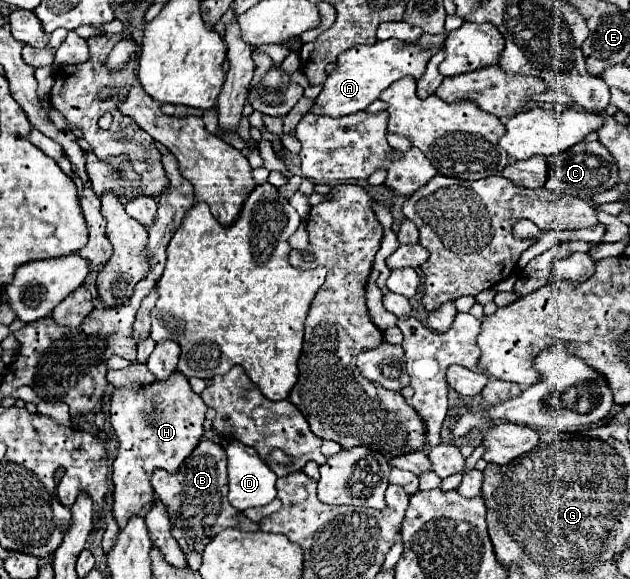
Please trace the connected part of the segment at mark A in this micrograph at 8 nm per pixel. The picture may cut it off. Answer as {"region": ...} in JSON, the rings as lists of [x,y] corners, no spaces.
{"region":[[[398,39],[376,41],[374,45],[352,47],[352,49],[344,51],[338,57],[338,67],[324,81],[322,91],[316,97],[310,113],[330,115],[330,117],[342,117],[342,115],[350,115],[350,113],[364,111],[394,81],[398,81],[398,79],[402,79],[406,75],[412,75],[414,79],[420,79],[422,73],[426,71],[428,59],[436,51],[438,49],[422,51],[422,49],[418,49],[416,43],[402,43]]]}

